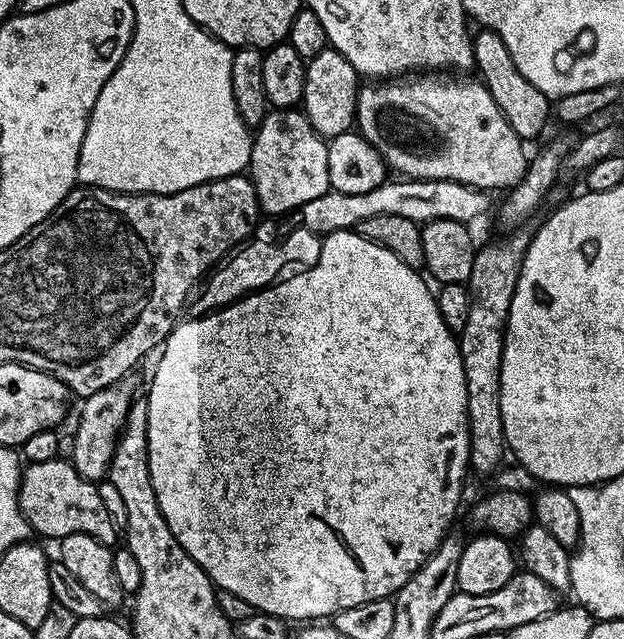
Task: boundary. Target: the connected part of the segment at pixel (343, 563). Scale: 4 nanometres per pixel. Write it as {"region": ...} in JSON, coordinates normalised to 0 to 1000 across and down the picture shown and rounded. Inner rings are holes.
{"region":[[[574,360],[542,362],[532,368],[521,368],[516,369],[516,379],[514,402],[510,404],[508,415],[502,415],[500,419],[474,423],[436,443],[434,448],[391,462],[388,468],[351,487],[300,496],[282,505],[253,551],[255,570],[242,587],[242,607],[232,620],[239,746],[245,753],[245,772],[252,772],[252,790],[277,840],[284,840],[290,859],[296,859],[296,865],[303,865],[303,872],[309,872],[309,878],[322,884],[322,890],[338,905],[351,925],[380,928],[380,934],[399,941],[399,947],[410,958],[423,956],[455,972],[468,972],[466,969],[518,972],[526,966],[535,966],[546,953],[566,953],[566,947],[585,947],[585,941],[625,937],[633,933],[646,920],[649,909],[655,909],[655,903],[662,903],[662,897],[668,897],[668,890],[675,890],[675,884],[688,878],[688,872],[702,859],[707,847],[718,842],[721,831],[716,829],[721,828],[723,817],[736,800],[736,779],[742,775],[742,748],[752,743],[752,653],[748,651],[752,621],[745,615],[745,577],[739,571],[731,520],[723,518],[720,509],[713,509],[713,502],[707,502],[707,484],[700,484],[697,455],[684,451],[686,438],[667,419],[649,415],[649,408],[643,408],[643,402],[630,397],[622,387],[612,387],[579,371]]]}

